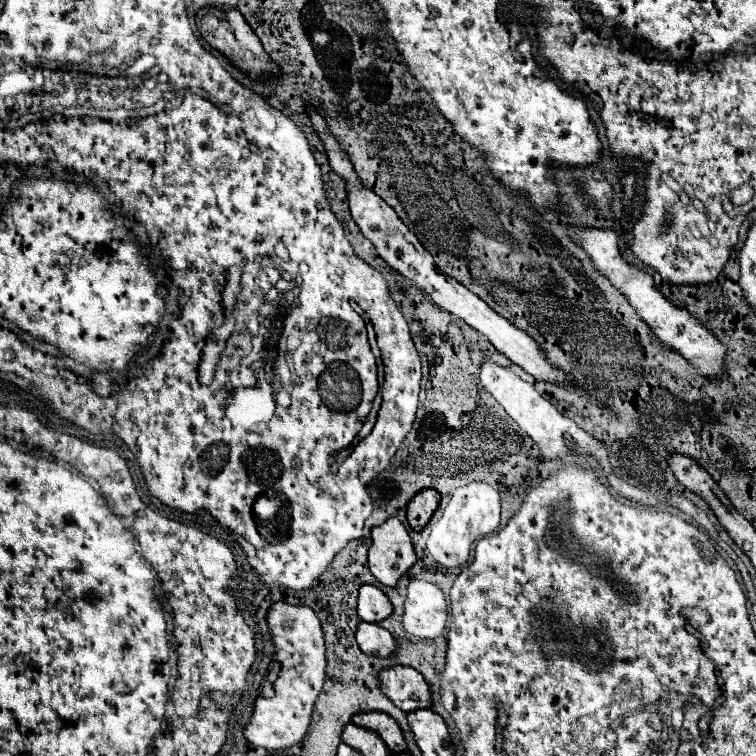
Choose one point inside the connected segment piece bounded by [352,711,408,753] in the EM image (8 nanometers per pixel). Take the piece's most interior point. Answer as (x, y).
(384, 725)

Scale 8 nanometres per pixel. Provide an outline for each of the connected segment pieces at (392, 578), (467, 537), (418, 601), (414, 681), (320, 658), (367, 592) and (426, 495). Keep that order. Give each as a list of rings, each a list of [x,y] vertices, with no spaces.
[[[390,517],[372,529],[368,565],[372,575],[386,587],[396,587],[400,577],[412,569],[416,553],[412,539],[398,517]]]
[[[474,481],[470,485],[456,489],[456,493],[452,495],[448,507],[444,509],[444,515],[432,527],[432,533],[428,537],[428,551],[432,551],[432,557],[436,561],[444,561],[444,565],[448,567],[462,567],[468,563],[472,543],[494,533],[498,527],[500,527],[500,493],[488,483]]]
[[[408,585],[408,595],[406,595],[406,603],[404,603],[404,629],[420,639],[434,639],[440,637],[444,627],[446,627],[446,619],[448,619],[448,607],[444,601],[442,593],[426,593],[426,589],[410,589]]]
[[[398,665],[384,669],[380,673],[380,683],[382,683],[382,691],[392,699],[392,703],[406,713],[432,707],[430,685],[412,667]]]
[[[278,601],[268,611],[268,625],[276,645],[276,659],[282,669],[274,683],[276,695],[272,699],[258,697],[254,705],[252,719],[244,729],[246,739],[254,747],[264,747],[268,751],[284,751],[300,743],[308,731],[314,703],[324,687],[326,679],[326,647],[322,623],[310,607],[288,605]]]
[[[362,585],[360,587],[360,595],[358,595],[358,615],[362,621],[368,623],[380,623],[386,617],[392,615],[392,603],[390,599],[384,595],[384,591],[380,591],[374,585]]]
[[[422,489],[410,503],[408,503],[408,523],[414,531],[422,531],[434,511],[440,505],[440,493],[432,489]]]

